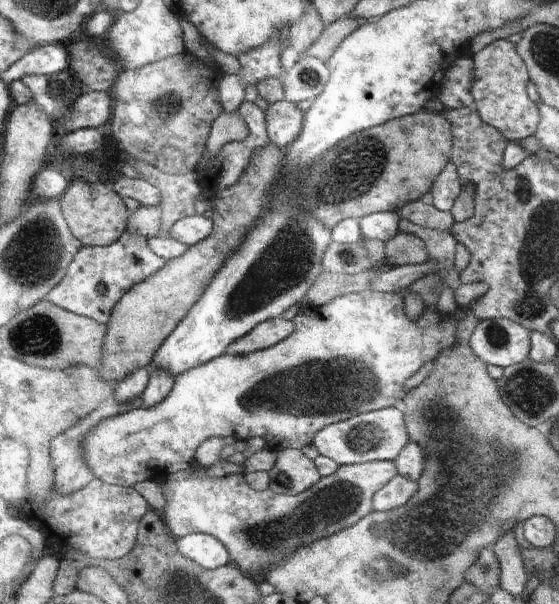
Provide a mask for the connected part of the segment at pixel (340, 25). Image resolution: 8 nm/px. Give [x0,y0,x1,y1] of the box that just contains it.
[299,17,367,64]

